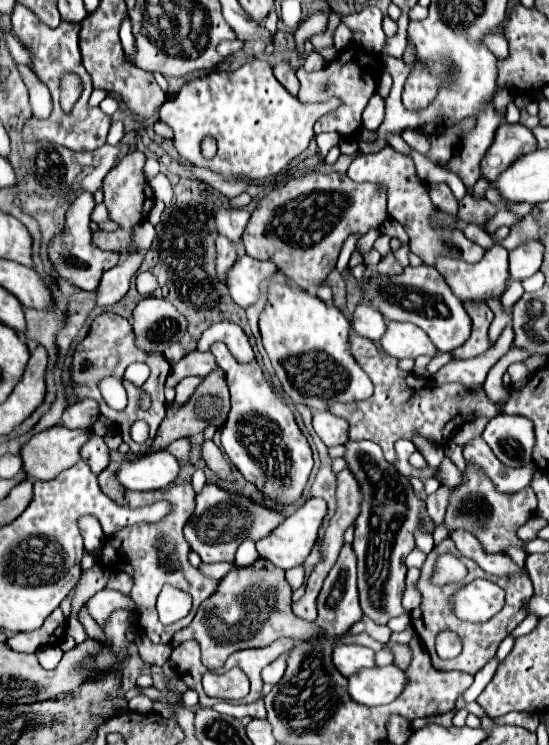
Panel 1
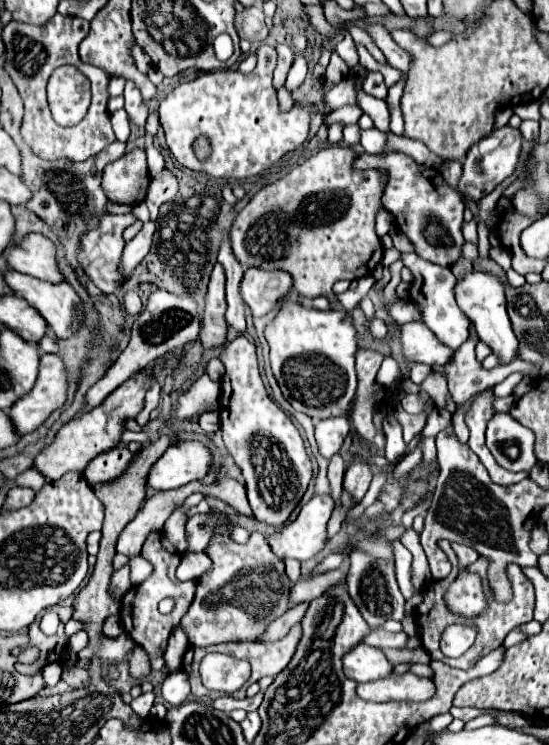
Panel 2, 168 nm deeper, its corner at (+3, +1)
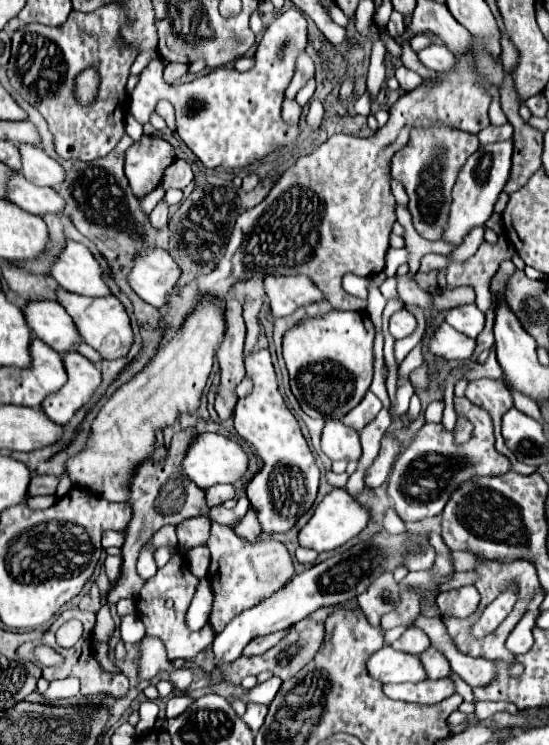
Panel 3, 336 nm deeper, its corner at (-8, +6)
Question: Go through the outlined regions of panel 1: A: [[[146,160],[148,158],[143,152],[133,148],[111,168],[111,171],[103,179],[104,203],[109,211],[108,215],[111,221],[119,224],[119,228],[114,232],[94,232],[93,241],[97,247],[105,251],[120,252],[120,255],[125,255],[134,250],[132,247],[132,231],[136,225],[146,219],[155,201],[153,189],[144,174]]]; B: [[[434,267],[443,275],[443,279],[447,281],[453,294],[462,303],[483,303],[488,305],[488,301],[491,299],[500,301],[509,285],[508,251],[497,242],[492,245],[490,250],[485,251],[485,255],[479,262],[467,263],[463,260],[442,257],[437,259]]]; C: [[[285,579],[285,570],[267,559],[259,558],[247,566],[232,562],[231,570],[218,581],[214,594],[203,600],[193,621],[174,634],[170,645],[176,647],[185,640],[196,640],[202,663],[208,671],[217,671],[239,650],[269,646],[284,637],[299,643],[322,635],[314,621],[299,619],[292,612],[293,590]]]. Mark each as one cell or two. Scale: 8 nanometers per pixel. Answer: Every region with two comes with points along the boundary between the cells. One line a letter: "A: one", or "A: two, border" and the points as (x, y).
A: one
B: one
C: one

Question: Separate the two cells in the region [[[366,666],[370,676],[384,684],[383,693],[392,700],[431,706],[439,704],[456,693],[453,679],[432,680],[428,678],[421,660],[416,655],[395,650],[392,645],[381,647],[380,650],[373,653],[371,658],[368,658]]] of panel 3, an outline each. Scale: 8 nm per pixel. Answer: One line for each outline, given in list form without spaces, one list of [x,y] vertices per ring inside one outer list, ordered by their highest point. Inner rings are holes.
[[[391,646],[381,647],[367,661],[370,676],[383,684],[417,683],[426,680],[427,672],[414,654],[406,654]]]
[[[426,678],[421,682],[384,684],[383,693],[396,701],[431,706],[439,704],[456,693],[456,686],[451,678],[432,680]]]

